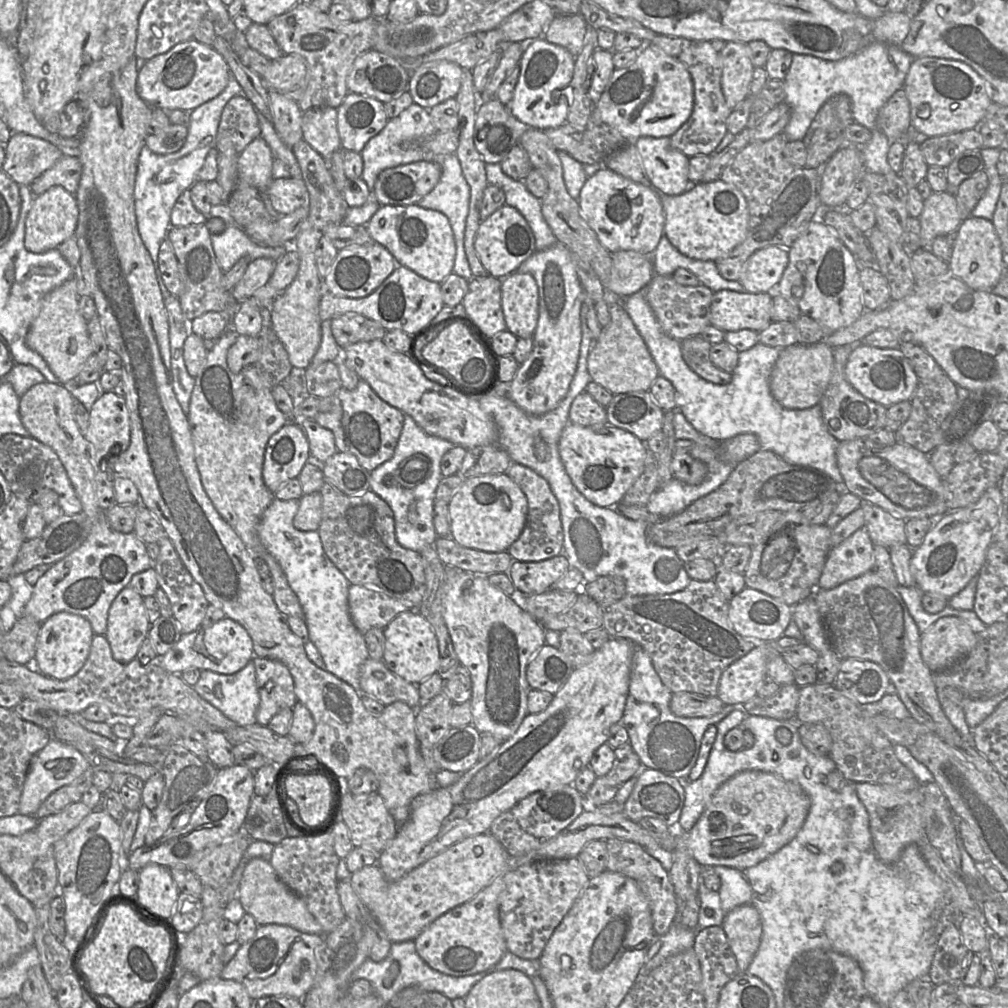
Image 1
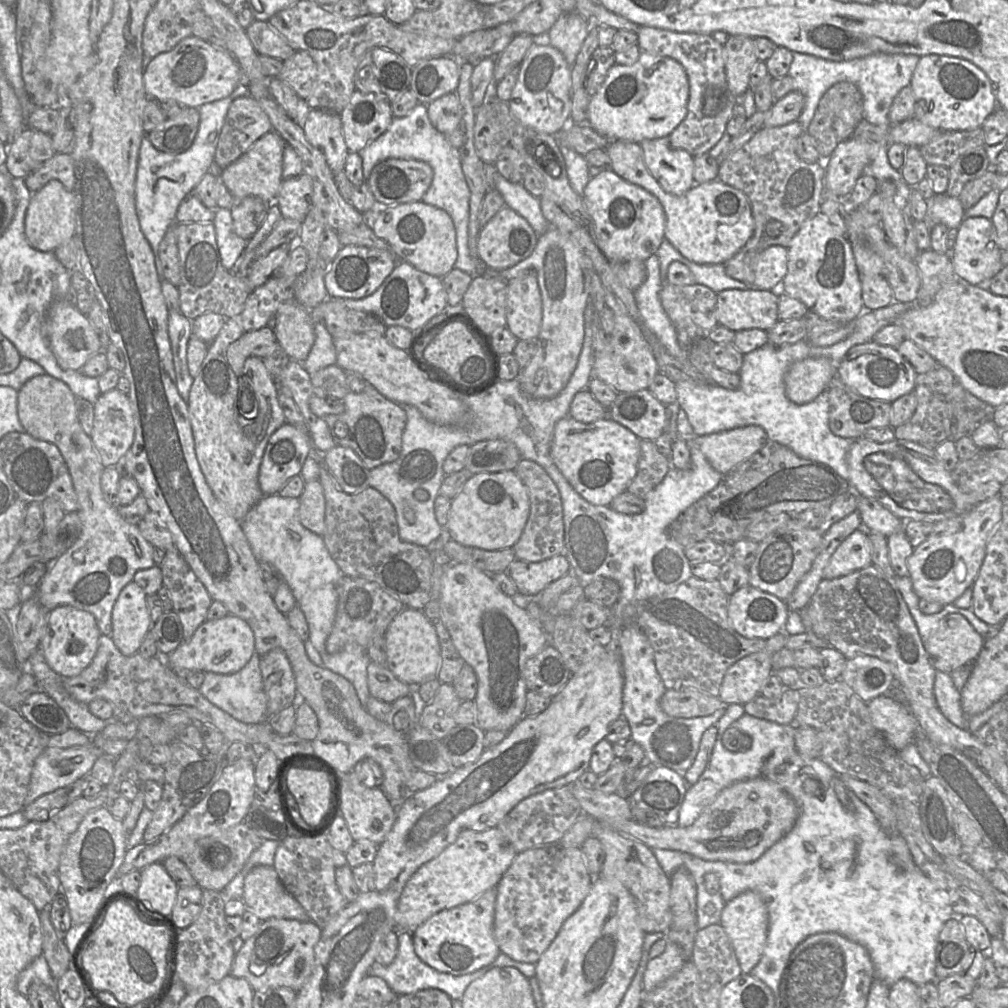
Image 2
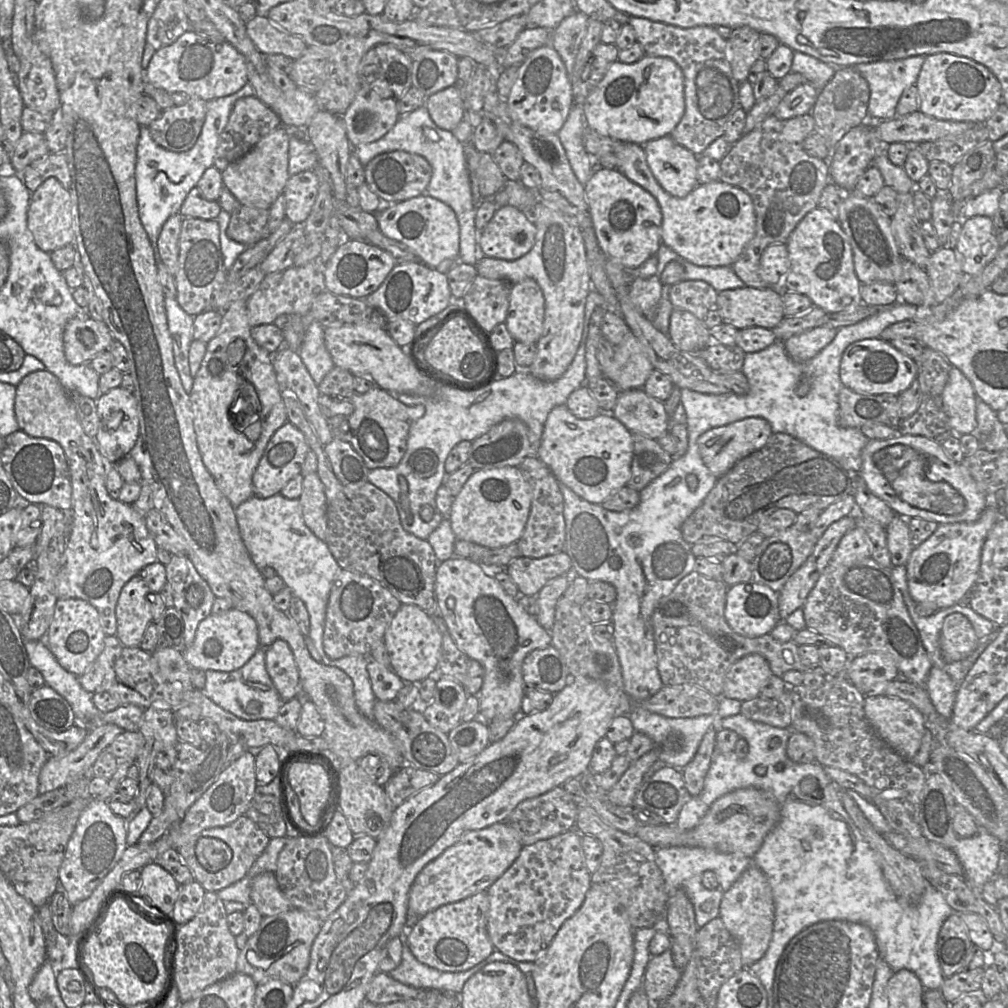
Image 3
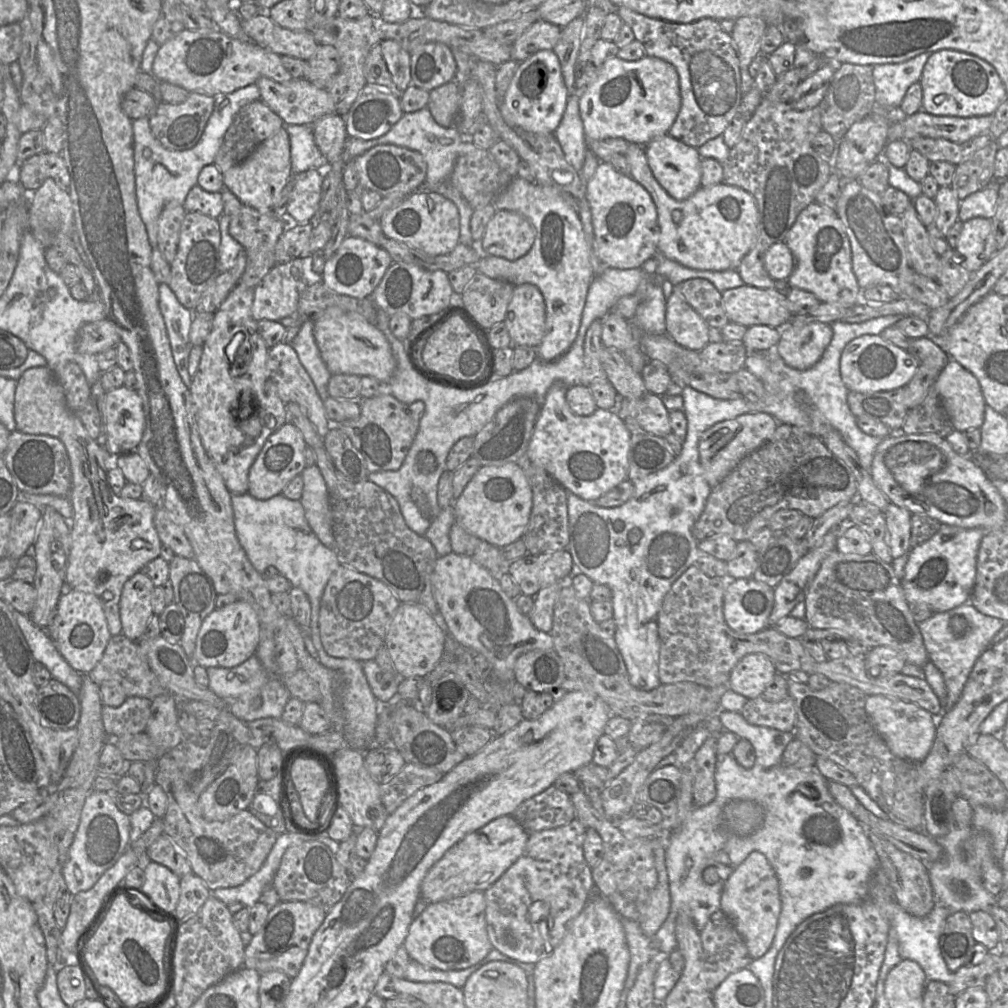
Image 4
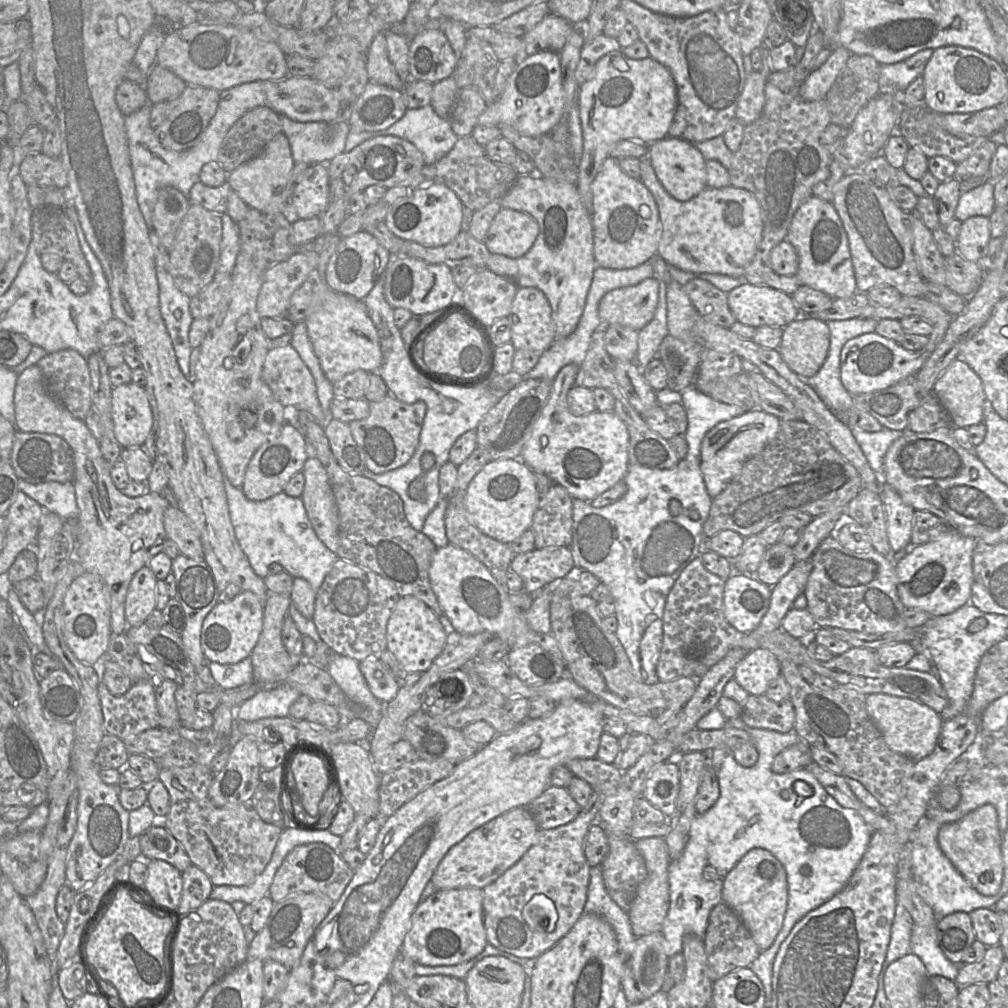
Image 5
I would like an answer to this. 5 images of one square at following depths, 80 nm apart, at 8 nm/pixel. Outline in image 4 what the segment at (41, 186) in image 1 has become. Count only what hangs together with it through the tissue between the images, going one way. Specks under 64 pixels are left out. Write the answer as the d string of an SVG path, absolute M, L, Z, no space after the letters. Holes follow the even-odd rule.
M45 151L22 162L20 164L19 177L19 183L21 183L26 192L35 192L48 178L52 178L63 189L68 189L70 186L70 175L62 155Z

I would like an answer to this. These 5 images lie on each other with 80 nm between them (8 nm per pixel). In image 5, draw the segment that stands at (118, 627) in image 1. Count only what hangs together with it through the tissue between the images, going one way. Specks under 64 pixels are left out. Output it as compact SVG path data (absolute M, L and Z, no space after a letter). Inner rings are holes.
M142 567L133 576L126 596L125 616L128 627L140 626L156 609L158 579L148 567Z

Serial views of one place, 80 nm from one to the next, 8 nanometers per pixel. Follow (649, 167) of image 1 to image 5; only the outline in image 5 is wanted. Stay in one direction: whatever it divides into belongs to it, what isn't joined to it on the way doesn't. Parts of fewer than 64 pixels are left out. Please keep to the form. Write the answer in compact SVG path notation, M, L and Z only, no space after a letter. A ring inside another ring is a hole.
M671 136L648 144L650 160L665 190L679 201L688 201L707 187L706 160L694 144Z

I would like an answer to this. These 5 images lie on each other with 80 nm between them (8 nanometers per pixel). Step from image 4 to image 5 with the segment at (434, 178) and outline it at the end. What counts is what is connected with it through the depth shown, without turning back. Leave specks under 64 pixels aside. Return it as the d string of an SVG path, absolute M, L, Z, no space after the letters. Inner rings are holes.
M427 105L422 108L408 109L399 121L385 130L363 132L351 129L347 136L345 152L350 152L366 140L379 136L396 136L412 143L423 154L426 166L432 165L445 157L459 139L453 132L449 119L441 118L431 105Z

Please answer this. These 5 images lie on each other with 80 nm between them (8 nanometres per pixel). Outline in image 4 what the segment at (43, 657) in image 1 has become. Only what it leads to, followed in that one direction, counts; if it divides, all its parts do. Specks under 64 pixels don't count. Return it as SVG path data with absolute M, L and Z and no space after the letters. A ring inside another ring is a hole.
M66 588L59 599L56 615L45 629L52 638L57 650L68 664L82 675L87 675L101 660L112 637L102 604L91 593Z

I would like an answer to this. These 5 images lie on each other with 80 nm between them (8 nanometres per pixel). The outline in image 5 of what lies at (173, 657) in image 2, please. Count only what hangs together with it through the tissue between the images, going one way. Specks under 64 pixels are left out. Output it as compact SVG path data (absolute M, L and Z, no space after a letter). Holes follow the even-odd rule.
M242 591L233 600L217 603L204 619L201 630L201 647L207 661L236 664L250 657L262 632L264 604L251 591Z

